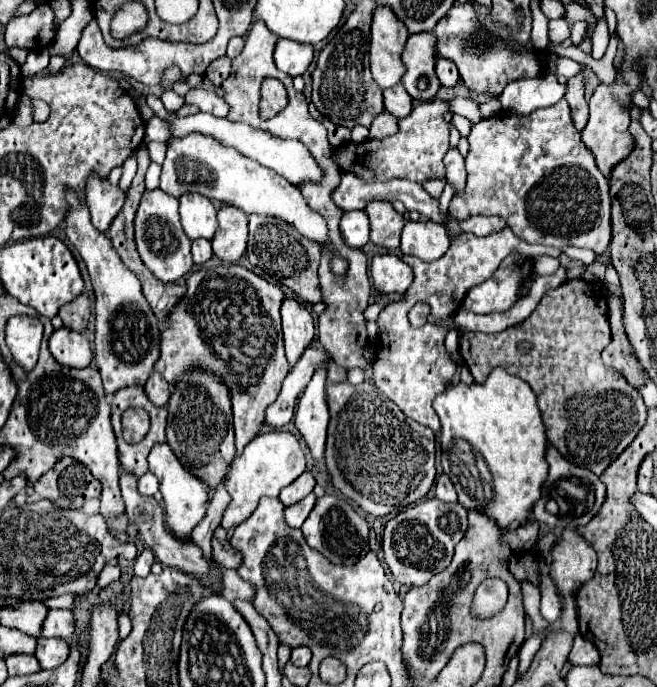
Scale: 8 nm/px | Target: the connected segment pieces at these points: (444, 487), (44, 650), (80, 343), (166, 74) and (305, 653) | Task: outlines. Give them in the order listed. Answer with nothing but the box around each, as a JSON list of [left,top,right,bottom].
[[435,473,457,501],[35,639,69,669],[49,327,91,369],[161,65,187,91],[291,647,311,667]]

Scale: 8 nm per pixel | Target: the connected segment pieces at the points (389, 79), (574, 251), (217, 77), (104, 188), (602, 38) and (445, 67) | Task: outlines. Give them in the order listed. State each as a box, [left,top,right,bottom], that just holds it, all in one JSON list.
[[371,5,409,89],[565,247,597,263],[207,55,231,85],[87,177,125,231],[592,17,610,60],[435,57,459,87]]

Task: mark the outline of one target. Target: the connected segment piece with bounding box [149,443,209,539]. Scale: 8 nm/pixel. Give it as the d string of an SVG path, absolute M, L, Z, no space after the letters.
M155 443L155 447L149 453L149 471L157 475L161 483L161 493L165 501L165 513L167 513L167 525L173 531L173 535L181 537L185 535L187 539L191 537L193 525L197 525L205 517L207 501L209 501L209 491L207 485L203 485L197 477L187 473L179 459L173 455L171 447L167 443Z

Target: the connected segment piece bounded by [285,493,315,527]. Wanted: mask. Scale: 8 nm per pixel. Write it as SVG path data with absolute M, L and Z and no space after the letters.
M309 493L303 501L285 507L285 519L287 519L287 523L289 523L291 527L301 527L301 525L305 523L305 519L309 517L313 505L315 505L315 495Z

